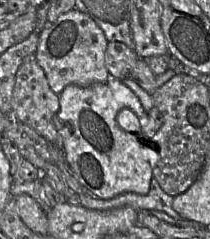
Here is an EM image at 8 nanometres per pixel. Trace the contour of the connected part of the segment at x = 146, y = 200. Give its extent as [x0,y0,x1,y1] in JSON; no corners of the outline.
[80,178,184,220]

